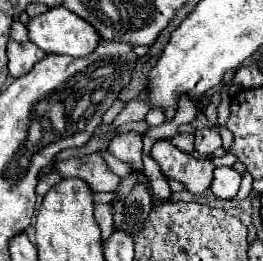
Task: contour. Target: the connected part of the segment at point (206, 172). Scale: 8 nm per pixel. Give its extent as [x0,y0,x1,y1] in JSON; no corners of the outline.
[150,141,216,197]

